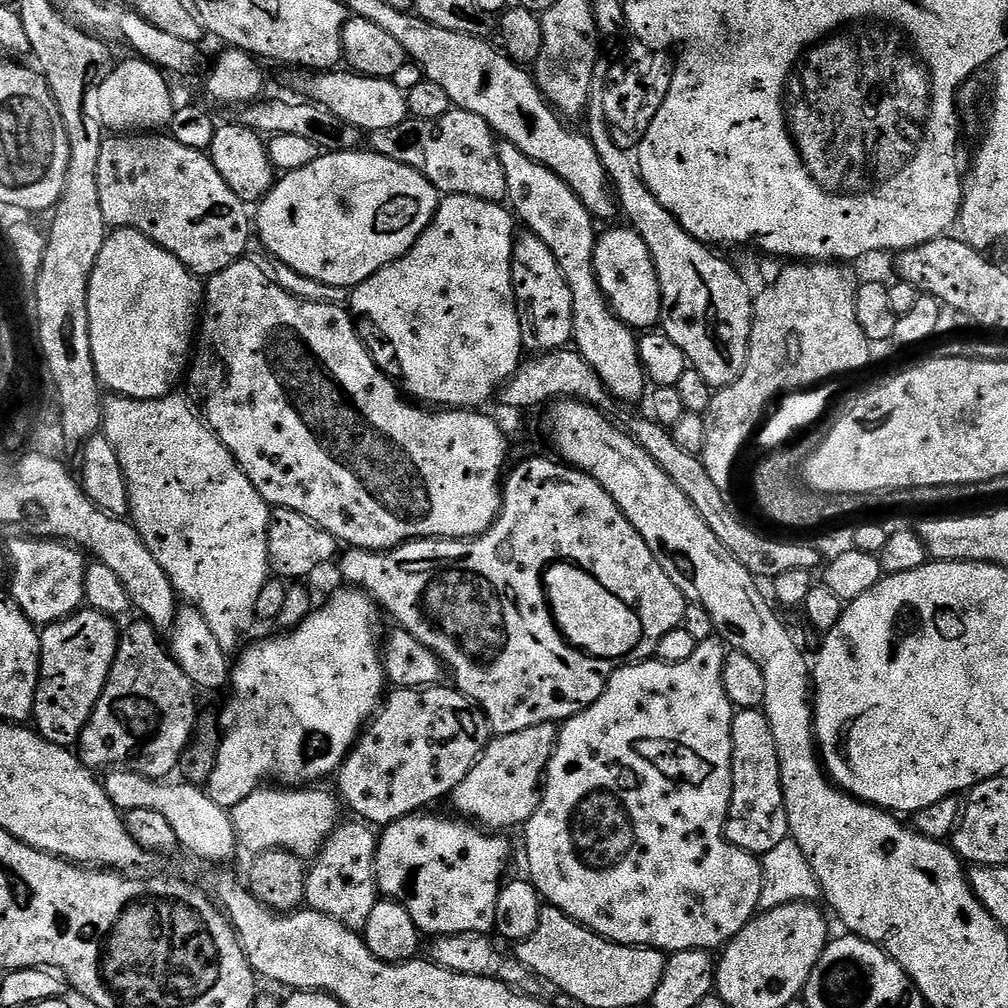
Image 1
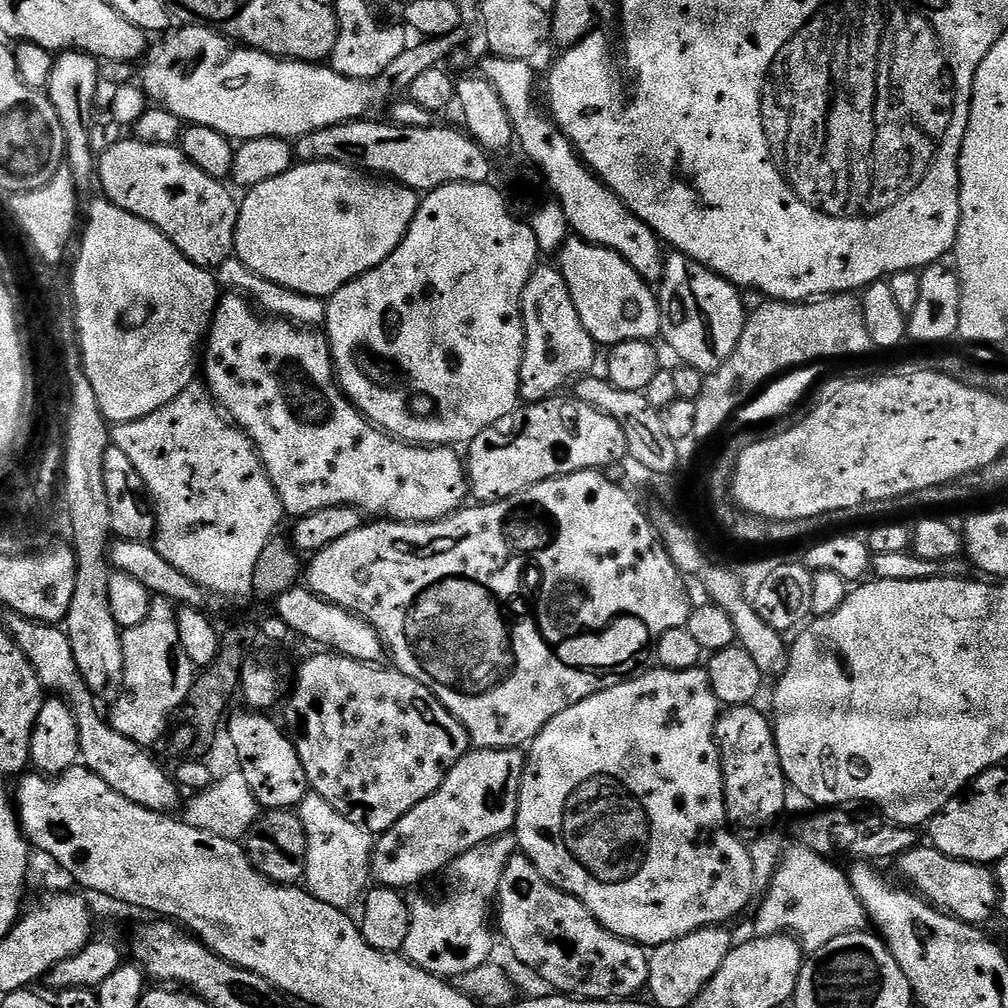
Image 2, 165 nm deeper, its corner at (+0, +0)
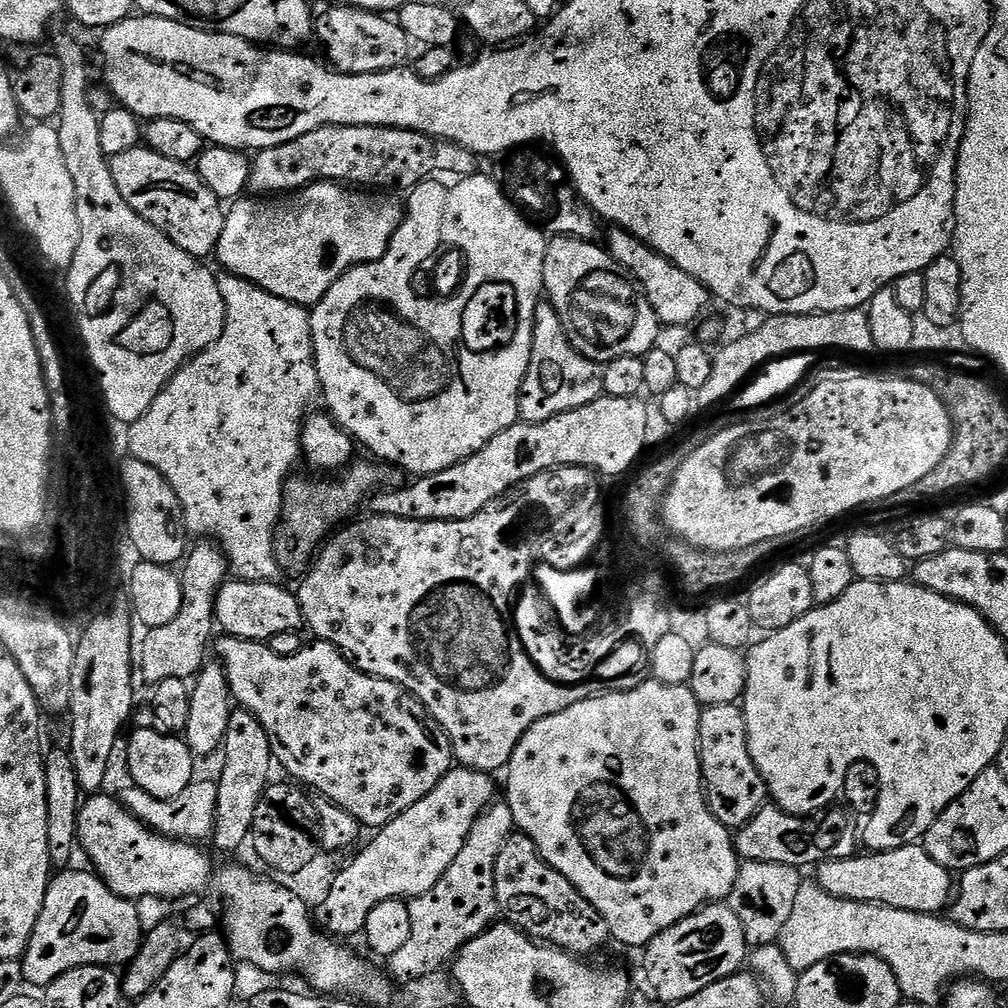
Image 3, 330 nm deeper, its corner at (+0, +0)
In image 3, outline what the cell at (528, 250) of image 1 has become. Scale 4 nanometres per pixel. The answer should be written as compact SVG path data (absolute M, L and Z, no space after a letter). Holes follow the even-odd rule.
M541 302L536 307L530 366L520 387L520 420L541 424L563 412L578 410L604 395L604 370L597 361L586 358L564 333L562 318L554 306Z

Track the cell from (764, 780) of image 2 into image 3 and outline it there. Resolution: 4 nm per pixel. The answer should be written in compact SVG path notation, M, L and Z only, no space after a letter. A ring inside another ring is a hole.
M739 703L710 704L700 713L700 773L704 779L704 794L708 805L729 830L738 830L758 810L769 803L768 787L754 766L754 758L750 758L748 749L748 731L744 709Z

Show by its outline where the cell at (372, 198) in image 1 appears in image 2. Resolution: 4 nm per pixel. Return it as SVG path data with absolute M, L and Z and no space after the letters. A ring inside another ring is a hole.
M316 162L314 164L297 163L286 174L278 178L270 178L270 182L262 182L258 186L247 189L245 200L241 199L236 213L236 246L235 259L240 260L254 274L262 274L270 282L278 282L278 286L286 286L303 296L318 296L330 298L342 286L357 280L362 274L374 270L385 258L402 242L402 238L410 230L410 222L414 222L414 214L420 208L421 197L412 188L404 184L389 182L384 178L377 178L372 174L365 174L358 168L347 168L344 164L334 162Z

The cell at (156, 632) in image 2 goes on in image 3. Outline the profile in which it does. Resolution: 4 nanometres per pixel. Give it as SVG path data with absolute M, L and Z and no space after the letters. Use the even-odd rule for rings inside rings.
M200 542L197 544L200 545L198 545L197 548L195 545L195 547L193 547L191 551L187 553L186 559L183 561L182 567L178 572L180 581L182 582L182 610L178 610L178 618L174 618L174 622L166 622L166 626L158 626L157 628L151 629L149 637L146 641L146 646L143 652L142 669L148 682L159 682L164 679L174 679L176 677L192 678L195 677L206 664L206 659L204 659L204 647L206 647L208 643L209 647L214 640L214 635L212 636L212 628L214 632L214 625L216 624L216 591L221 588L222 585L224 585L225 580L229 579L230 565L228 562L228 557L223 548L212 542Z

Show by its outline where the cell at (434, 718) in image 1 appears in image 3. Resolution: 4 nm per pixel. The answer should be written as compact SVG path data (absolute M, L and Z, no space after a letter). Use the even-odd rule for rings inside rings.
M227 634L221 635L215 641L215 648L217 654L220 655L218 660L223 667L226 679L228 679L233 701L250 714L254 714L254 718L258 718L258 722L262 722L262 730L266 730L266 734L270 738L273 761L279 767L281 764L293 776L289 776L293 781L307 786L312 792L322 793L326 798L330 798L330 802L342 806L342 810L346 810L346 814L353 816L365 829L379 830L394 818L398 818L398 814L402 814L402 810L410 810L410 806L414 806L414 802L422 802L422 798L426 798L426 794L430 794L430 790L434 790L434 786L438 786L438 782L442 782L445 774L452 771L454 767L452 739L442 730L440 723L428 713L426 705L415 694L406 691L394 682L359 672L334 645L328 644L325 640L305 643L304 648L298 650L298 654L293 656L274 654L274 650L270 650L267 643L258 640L243 640Z

